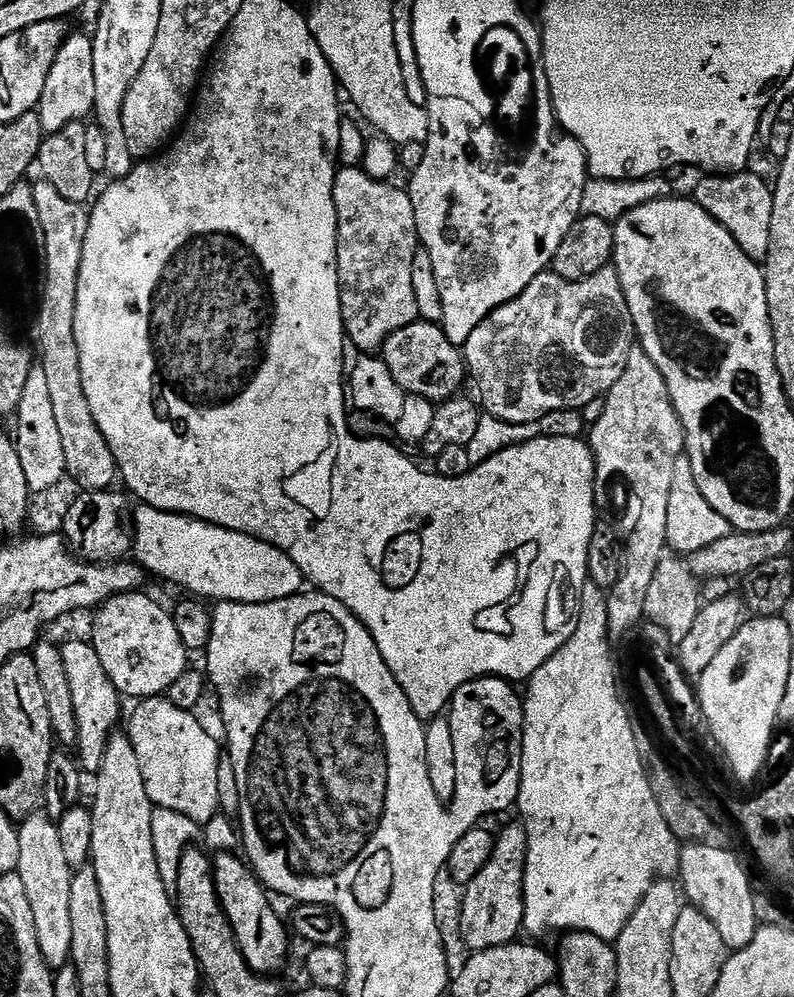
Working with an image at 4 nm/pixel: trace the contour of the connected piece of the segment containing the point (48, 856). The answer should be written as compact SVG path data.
M37 810L19 825L20 866L18 874L26 885L26 898L30 898L30 911L34 913L34 930L38 934L38 946L48 967L59 970L72 959L70 946L70 882L73 868L66 862L62 850L60 826L43 811Z

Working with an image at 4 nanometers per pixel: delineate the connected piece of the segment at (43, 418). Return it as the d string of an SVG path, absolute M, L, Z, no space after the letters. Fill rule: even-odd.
M34 364L26 385L22 390L22 399L16 415L17 430L14 439L20 462L26 473L28 486L33 493L48 490L67 475L65 470L65 454L62 438L59 437L58 422L55 421L54 408L50 401L50 392L45 388L45 370L39 364Z

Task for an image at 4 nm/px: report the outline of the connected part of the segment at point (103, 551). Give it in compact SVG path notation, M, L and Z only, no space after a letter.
M123 491L82 492L70 506L62 535L73 556L89 564L120 562L134 548L134 508L128 505L129 497Z

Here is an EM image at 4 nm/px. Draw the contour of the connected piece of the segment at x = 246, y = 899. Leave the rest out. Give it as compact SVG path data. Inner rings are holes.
M221 852L212 860L212 877L216 893L220 899L222 910L234 930L234 938L246 958L246 962L255 972L261 974L276 974L276 971L288 960L288 932L280 921L274 905L268 901L269 893L260 882L260 877L252 871L251 867L239 855L231 852Z

